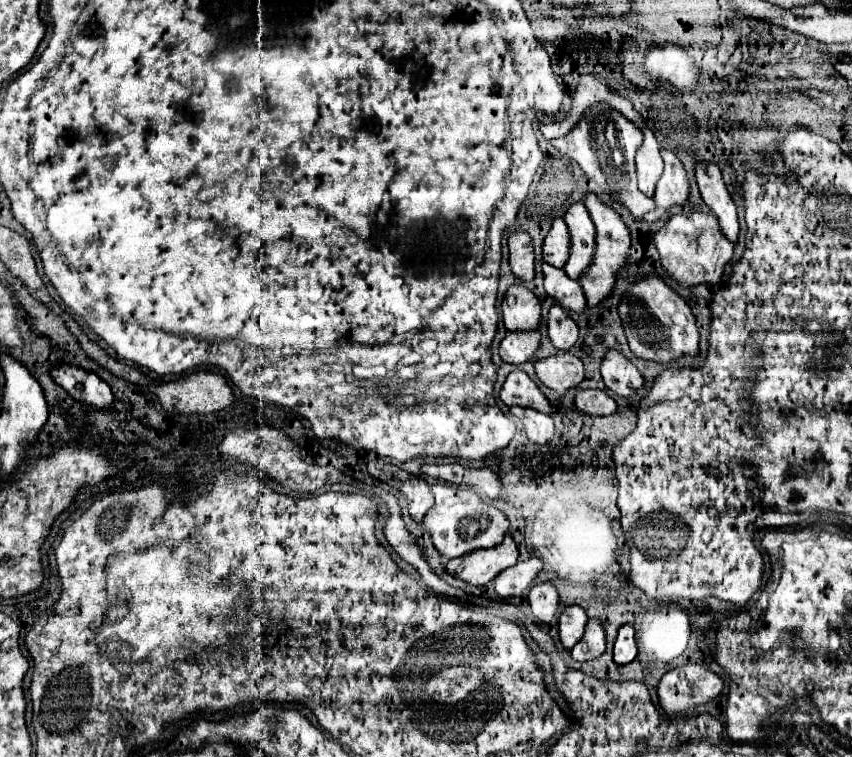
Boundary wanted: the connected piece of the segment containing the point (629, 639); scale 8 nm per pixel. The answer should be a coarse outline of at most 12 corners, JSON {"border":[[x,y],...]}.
{"border":[[623,626],[615,640],[613,660],[629,664],[637,656],[635,628]]}

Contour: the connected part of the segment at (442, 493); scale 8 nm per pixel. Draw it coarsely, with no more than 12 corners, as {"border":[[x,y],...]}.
{"border":[[433,486],[423,526],[445,558],[503,540],[509,520],[469,488]]}

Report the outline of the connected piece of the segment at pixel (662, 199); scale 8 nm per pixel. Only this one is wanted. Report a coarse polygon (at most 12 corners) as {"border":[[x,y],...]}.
{"border":[[661,150],[665,170],[653,196],[657,208],[643,216],[661,214],[689,200],[689,178],[681,160]]}

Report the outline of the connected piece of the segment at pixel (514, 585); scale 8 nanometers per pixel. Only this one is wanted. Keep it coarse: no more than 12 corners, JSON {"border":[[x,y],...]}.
{"border":[[529,558],[499,572],[493,588],[503,598],[525,594],[541,572]]}

